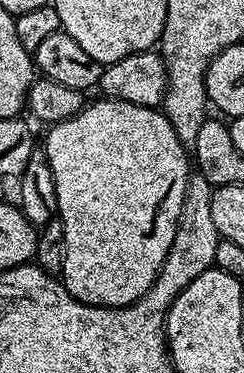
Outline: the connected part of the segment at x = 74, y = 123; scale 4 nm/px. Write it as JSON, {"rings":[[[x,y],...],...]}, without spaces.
{"rings":[[[110,99],[98,100],[93,102],[92,105],[91,102],[84,104],[83,109],[77,115],[50,126],[46,130],[47,145],[45,144],[45,152],[49,167],[53,171],[53,183],[57,191],[57,220],[65,227],[65,263],[61,274],[63,286],[67,288],[69,295],[76,297],[81,303],[116,309],[117,307],[132,305],[134,301],[141,299],[141,295],[145,295],[149,291],[149,287],[153,287],[161,267],[165,265],[165,255],[169,255],[169,247],[173,247],[173,235],[177,235],[179,216],[187,190],[189,149],[188,146],[183,144],[183,140],[179,138],[177,131],[173,131],[167,114],[158,108],[150,109],[149,107]]]}

